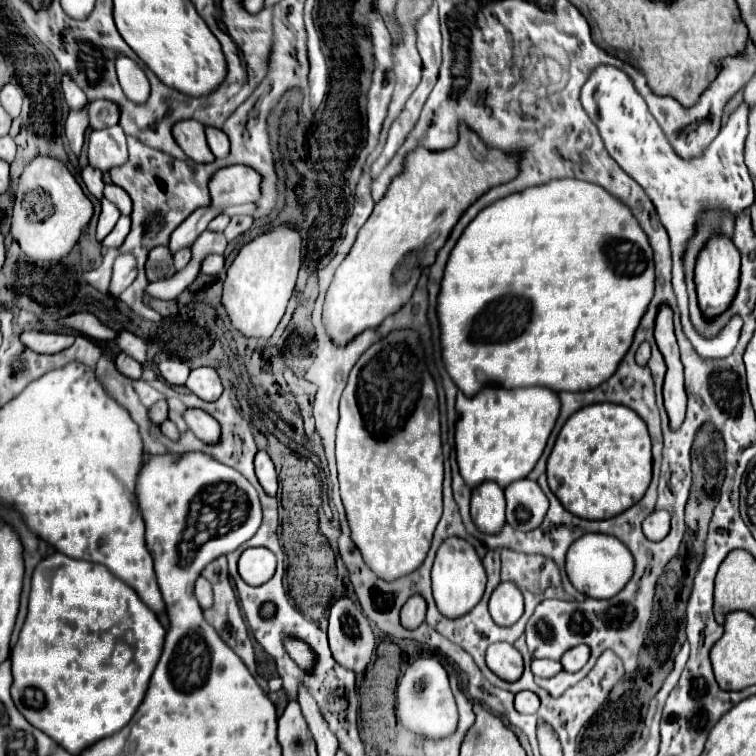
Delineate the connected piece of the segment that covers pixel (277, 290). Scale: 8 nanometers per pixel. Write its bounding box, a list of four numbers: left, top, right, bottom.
[222,223,302,337]

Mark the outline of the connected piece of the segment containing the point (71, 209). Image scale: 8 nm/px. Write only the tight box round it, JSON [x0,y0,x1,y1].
[10,155,94,261]

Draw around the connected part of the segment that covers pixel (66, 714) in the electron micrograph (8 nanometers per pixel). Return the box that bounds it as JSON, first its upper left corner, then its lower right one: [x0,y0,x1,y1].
[10,553,166,755]

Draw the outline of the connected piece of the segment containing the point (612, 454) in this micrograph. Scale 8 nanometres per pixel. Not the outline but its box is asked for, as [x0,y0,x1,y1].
[548,403,652,519]

